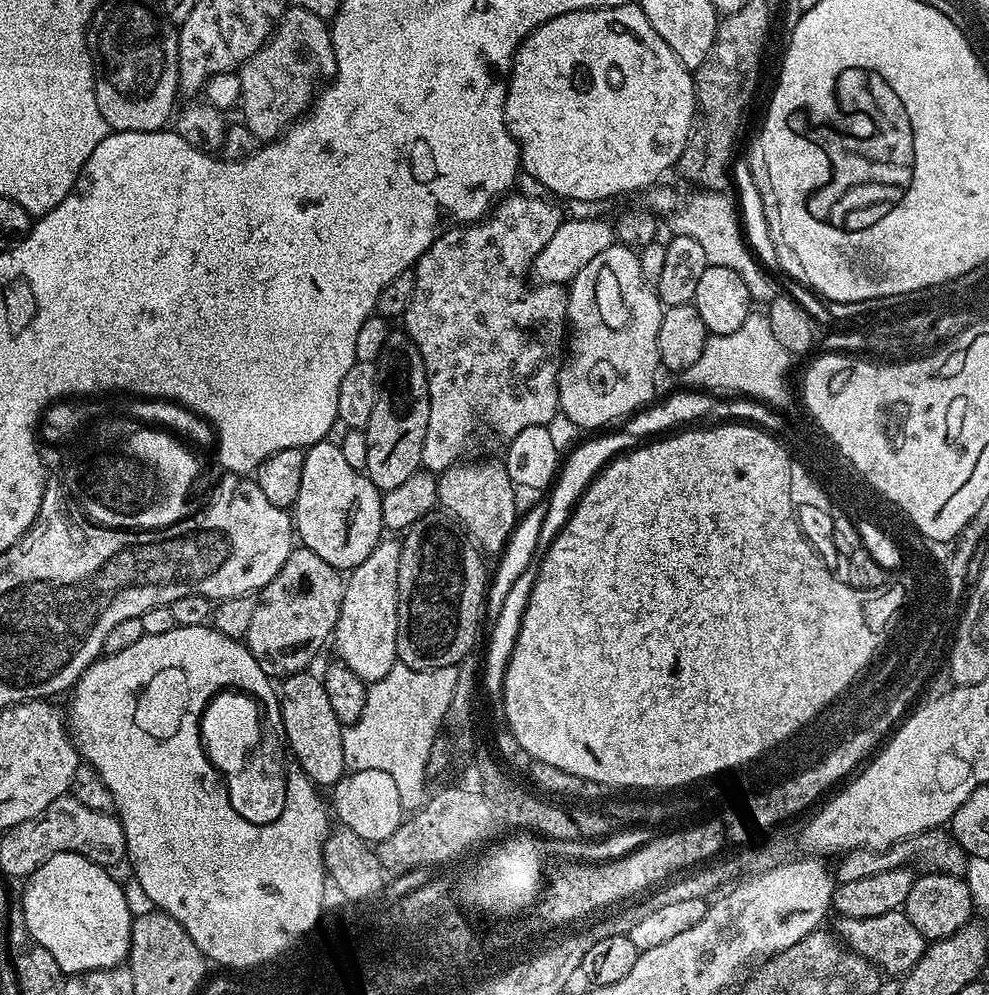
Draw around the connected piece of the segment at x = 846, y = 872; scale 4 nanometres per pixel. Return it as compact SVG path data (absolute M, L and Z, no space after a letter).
M931 828L922 834L914 834L910 838L900 840L883 850L874 848L851 848L839 857L834 864L834 880L836 884L854 882L857 878L870 878L870 874L878 874L895 868L913 868L924 872L941 872L947 876L963 877L968 868L970 857L958 846L951 831L944 828Z

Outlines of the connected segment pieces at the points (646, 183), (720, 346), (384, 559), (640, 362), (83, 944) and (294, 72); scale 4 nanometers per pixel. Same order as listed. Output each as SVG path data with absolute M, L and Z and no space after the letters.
M626 2L622 6L609 8L587 8L574 10L538 26L520 43L516 57L512 59L512 74L508 78L508 93L504 107L504 121L510 134L516 139L520 148L520 162L525 173L529 172L544 188L553 192L551 195L565 196L568 200L608 200L611 196L620 196L623 192L636 192L639 188L648 190L657 183L656 180L667 168L675 165L676 159L682 154L689 136L694 131L698 120L696 103L696 81L690 69L683 64L658 38L650 26L650 18L640 9L639 3Z
M753 314L742 322L742 326L738 326L738 330L734 330L734 334L709 335L698 362L683 372L682 380L688 383L685 385L689 389L709 394L739 394L741 397L758 394L781 402L785 401L782 380L790 374L788 360L790 353L784 349L782 342L778 342L778 338L774 338L767 315Z
M396 538L381 539L374 550L370 550L370 558L358 567L351 569L344 586L342 610L336 623L334 645L339 663L354 670L366 682L381 680L390 674L390 670L398 663L396 658L396 643L400 633L400 619L398 618L398 562L400 561L401 541Z
M613 242L609 248L602 250L602 254L598 254L594 258L594 262L588 262L586 266L582 266L582 270L578 270L578 274L570 282L571 291L568 293L568 324L576 331L576 337L570 340L570 356L572 352L572 360L565 359L560 365L560 377L558 378L558 398L560 399L560 412L566 418L570 418L570 422L574 422L577 429L584 428L600 428L596 430L604 430L607 424L612 424L615 420L623 421L625 418L641 411L645 406L653 403L652 395L656 392L656 371L661 371L660 355L658 354L658 326L662 326L662 314L664 313L664 305L660 303L660 299L656 297L656 289L649 284L648 279L640 272L640 258L633 249L624 247L619 242Z
M63 852L46 858L27 877L22 897L26 926L66 974L119 968L127 961L134 918L126 906L123 883L112 874L80 852Z
M289 6L286 11L284 11L284 17L281 18L280 23L277 24L274 31L272 31L272 35L270 39L264 43L264 45L259 48L254 55L249 58L249 60L245 64L241 64L238 69L238 75L240 77L242 94L240 95L239 107L241 109L244 108L244 116L242 116L243 123L248 125L250 130L254 130L254 134L258 137L262 142L271 142L281 136L284 135L285 132L288 131L289 128L292 127L293 124L296 123L297 120L300 119L301 116L304 115L305 112L308 111L309 108L312 107L314 103L314 97L318 92L318 84L315 84L315 80L319 78L320 72L324 76L331 77L336 70L336 55L334 54L334 50L332 49L332 33L330 31L330 24L325 17L319 16L318 14L314 14L308 8L302 8L299 6Z

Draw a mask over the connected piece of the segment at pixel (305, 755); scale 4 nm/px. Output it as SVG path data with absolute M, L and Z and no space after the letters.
M308 670L295 672L292 676L283 677L281 684L284 685L279 685L282 735L292 759L313 784L336 786L346 775L342 756L344 728L330 707L330 698L326 698L323 679L319 675L311 676L310 673Z

